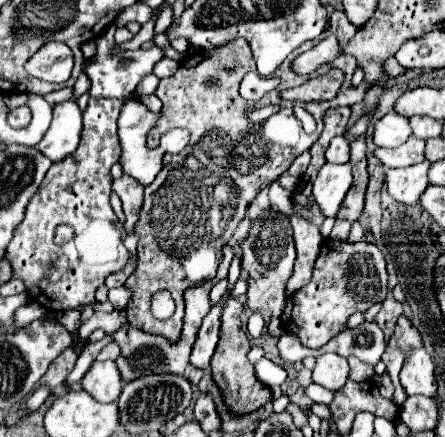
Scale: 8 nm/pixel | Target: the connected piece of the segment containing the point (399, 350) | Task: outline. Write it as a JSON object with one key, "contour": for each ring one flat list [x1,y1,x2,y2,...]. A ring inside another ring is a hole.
{"contour":[[401,314,397,324,395,324,395,332,393,332,393,336,391,336,391,340,389,340,389,344,383,352,383,362,387,366,387,374,391,376,391,380,395,384,395,398,393,400,395,400,397,406,401,406,407,398,407,394,405,394,401,382,399,382,399,370,403,366,405,356,413,348,419,348,419,346,423,346,419,330,413,328,411,320,405,314]]}

